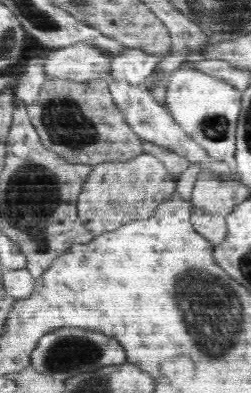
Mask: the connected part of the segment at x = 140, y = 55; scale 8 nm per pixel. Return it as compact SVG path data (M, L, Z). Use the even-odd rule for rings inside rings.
M124 47L113 57L111 77L143 85L162 59L140 48Z

